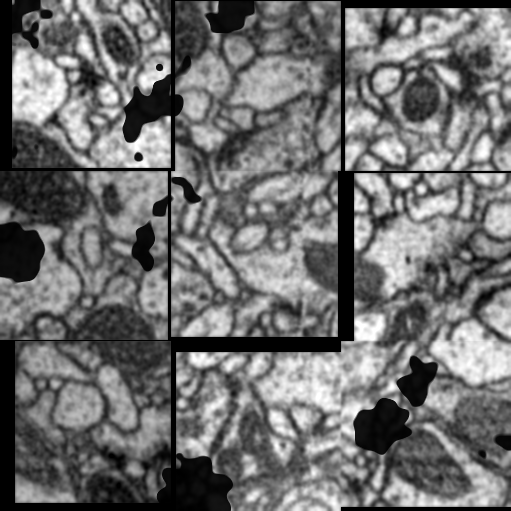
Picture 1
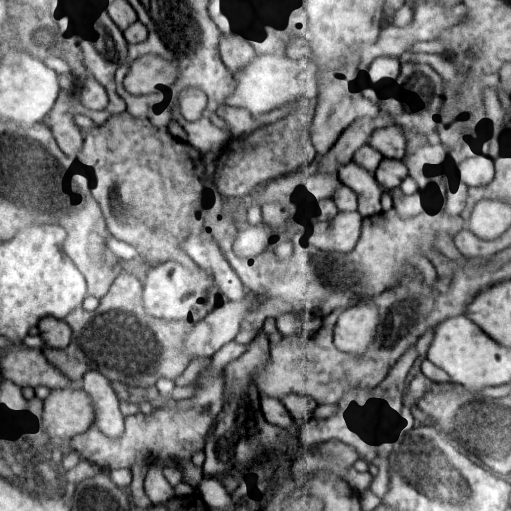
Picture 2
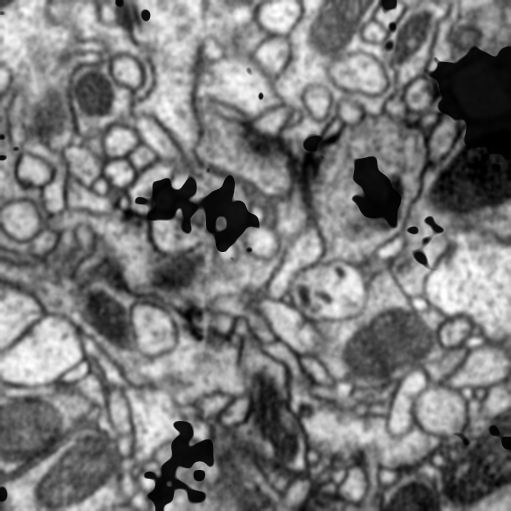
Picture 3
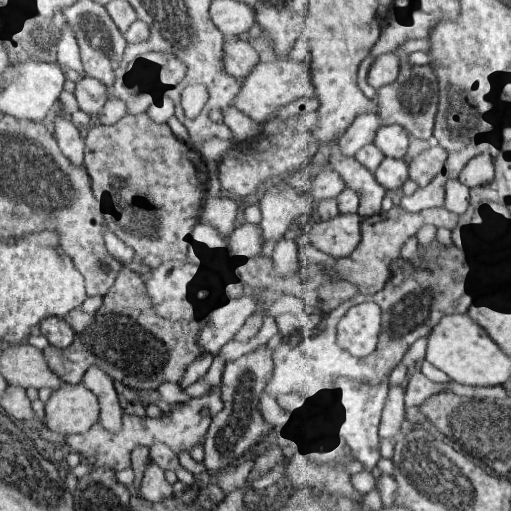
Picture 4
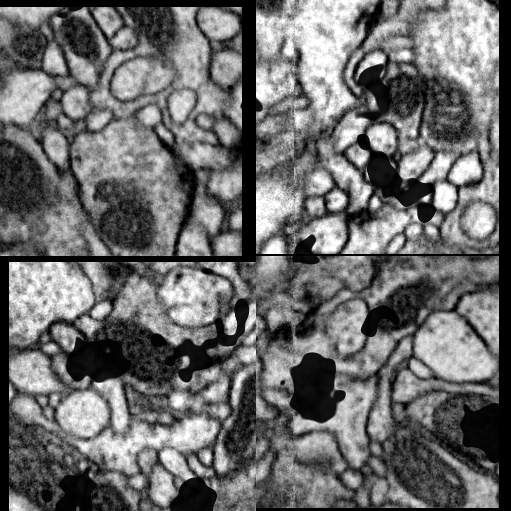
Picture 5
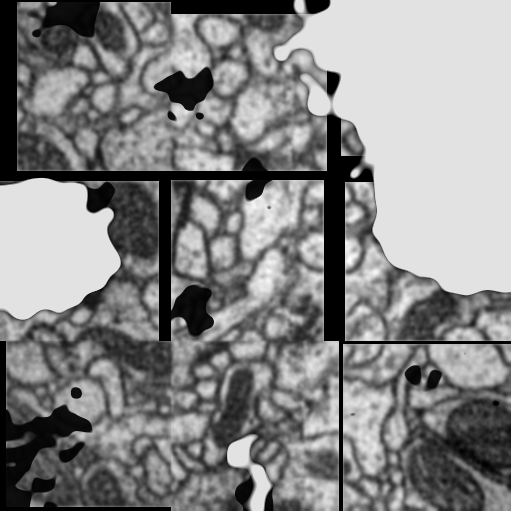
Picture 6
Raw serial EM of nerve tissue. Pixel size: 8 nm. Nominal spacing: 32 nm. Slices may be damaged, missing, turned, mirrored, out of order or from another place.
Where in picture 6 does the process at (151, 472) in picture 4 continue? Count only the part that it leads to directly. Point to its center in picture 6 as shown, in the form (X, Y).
(157, 470)

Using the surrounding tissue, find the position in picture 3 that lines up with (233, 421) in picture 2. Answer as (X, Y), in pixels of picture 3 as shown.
(277, 421)

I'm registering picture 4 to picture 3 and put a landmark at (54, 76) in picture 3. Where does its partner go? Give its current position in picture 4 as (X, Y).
(456, 76)

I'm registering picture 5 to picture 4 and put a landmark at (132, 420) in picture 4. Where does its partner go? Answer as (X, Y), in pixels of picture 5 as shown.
(141, 426)

